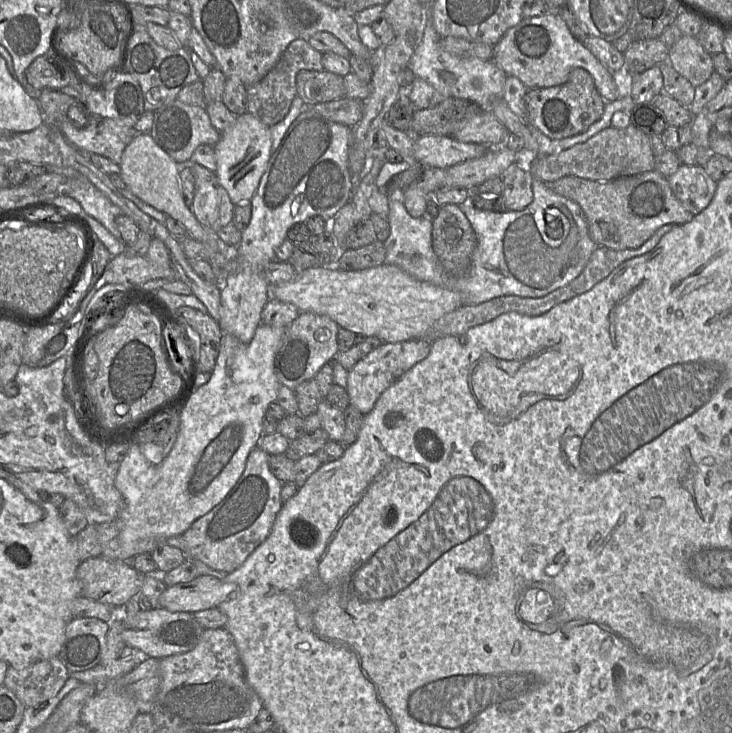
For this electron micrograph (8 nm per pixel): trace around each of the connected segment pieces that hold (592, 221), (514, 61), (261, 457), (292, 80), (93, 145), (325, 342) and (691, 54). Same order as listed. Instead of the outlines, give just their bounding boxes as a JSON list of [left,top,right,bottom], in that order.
[[546,169,694,250],[492,13,626,101],[182,446,283,573],[246,38,324,127],[58,113,137,165],[274,312,339,390],[668,35,714,87]]

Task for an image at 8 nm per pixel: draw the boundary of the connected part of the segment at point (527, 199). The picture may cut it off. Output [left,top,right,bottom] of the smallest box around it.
[502,159,533,211]

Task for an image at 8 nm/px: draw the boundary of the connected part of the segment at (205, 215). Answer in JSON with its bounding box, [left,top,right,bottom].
[179,160,235,231]

